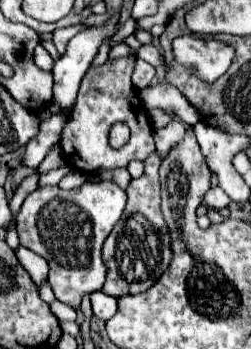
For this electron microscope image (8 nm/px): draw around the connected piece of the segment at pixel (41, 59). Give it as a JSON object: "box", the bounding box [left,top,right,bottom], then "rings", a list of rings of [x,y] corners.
{"box":[34,45,54,71],"rings":[[[36,45],[36,49],[34,49],[34,63],[40,65],[40,69],[50,71],[52,65],[54,65],[54,59],[52,59],[52,55],[42,45]]]}

